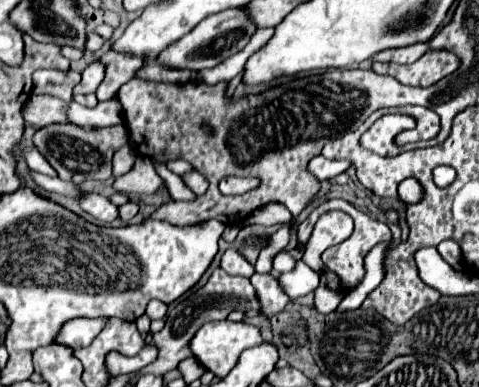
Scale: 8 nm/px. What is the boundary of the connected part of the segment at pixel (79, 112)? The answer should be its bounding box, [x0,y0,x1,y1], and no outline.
[68,100,124,128]

